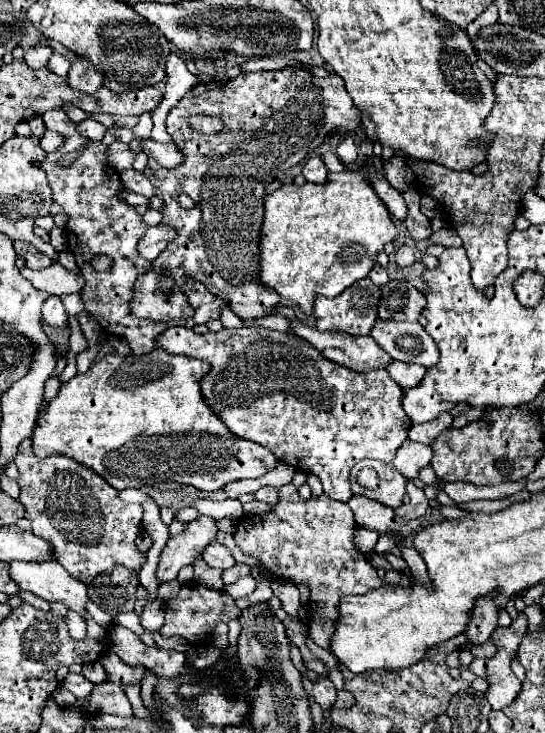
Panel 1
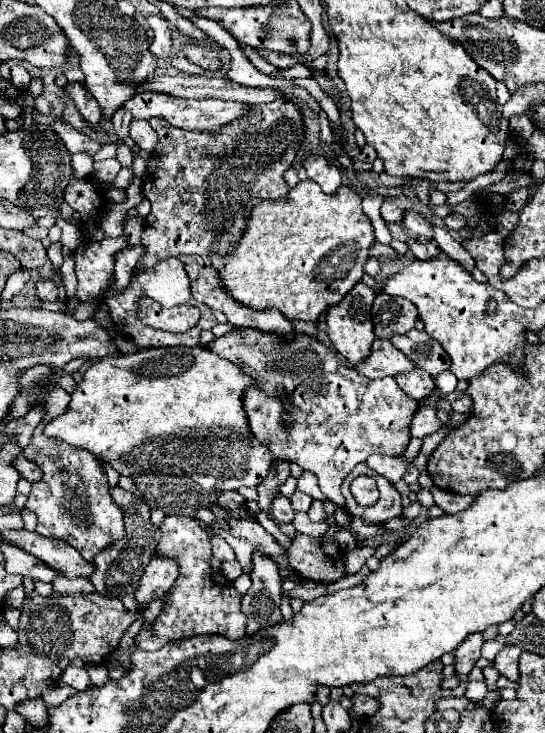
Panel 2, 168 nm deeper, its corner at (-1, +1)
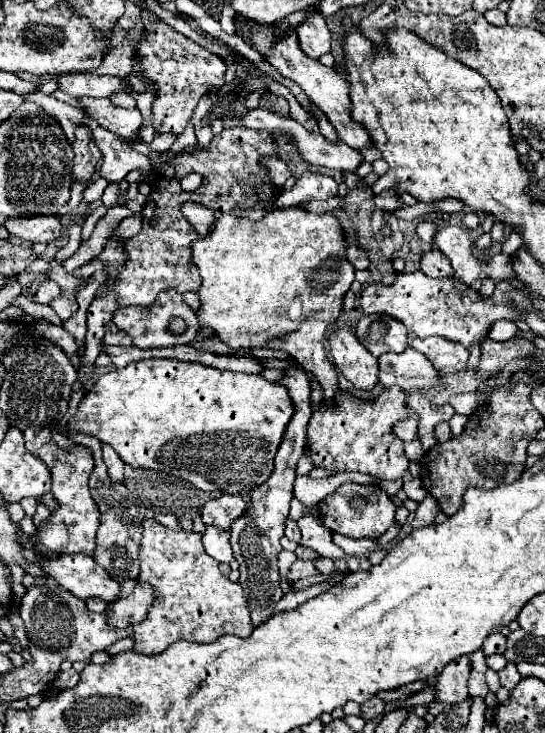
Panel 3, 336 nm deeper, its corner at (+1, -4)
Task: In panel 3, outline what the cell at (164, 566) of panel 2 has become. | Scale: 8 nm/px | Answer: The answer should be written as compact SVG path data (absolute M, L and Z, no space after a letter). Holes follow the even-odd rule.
M138 583L128 597L116 599L106 607L108 623L114 629L126 629L128 625L136 625L144 621L152 601L154 601L154 593L150 591L150 585Z

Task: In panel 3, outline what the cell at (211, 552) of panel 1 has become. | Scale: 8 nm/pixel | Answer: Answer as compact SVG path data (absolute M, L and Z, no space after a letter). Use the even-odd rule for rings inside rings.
M216 525L206 527L206 531L202 533L202 543L206 547L206 553L220 563L230 563L234 557L232 557L228 537L230 537L230 533L224 529L218 529Z

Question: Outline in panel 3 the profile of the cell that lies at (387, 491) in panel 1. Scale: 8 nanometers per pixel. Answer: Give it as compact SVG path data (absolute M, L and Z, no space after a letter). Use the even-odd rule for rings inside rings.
M344 483L340 485L332 495L328 495L324 501L318 503L318 513L320 513L320 521L326 529L330 529L332 533L342 533L346 537L354 537L354 539L378 539L392 523L394 523L394 513L396 513L396 505L390 501L390 497L378 487L378 485L356 485L356 483ZM362 497L366 503L360 509L354 509L350 505L352 499Z

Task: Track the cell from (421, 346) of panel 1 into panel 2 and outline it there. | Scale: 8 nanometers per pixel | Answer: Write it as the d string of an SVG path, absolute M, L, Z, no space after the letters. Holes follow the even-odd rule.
M412 328L404 336L392 336L390 342L396 348L400 348L400 352L404 352L418 368L426 370L430 376L438 376L440 372L450 368L448 354L426 332Z

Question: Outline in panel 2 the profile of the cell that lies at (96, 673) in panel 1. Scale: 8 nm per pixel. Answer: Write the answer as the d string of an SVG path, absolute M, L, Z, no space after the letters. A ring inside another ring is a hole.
M68 666L64 672L62 672L62 682L64 684L70 684L72 688L76 690L86 690L88 684L90 684L90 676L88 676L88 670L86 668L76 668L76 666Z

